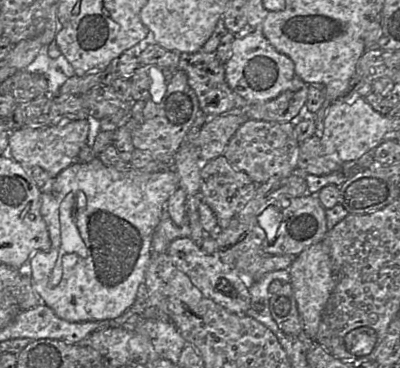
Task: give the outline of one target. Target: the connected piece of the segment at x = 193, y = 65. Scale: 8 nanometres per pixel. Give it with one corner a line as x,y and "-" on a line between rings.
222,17
217,22
211,37
198,52
180,54
178,68
186,73
188,84
198,98
200,110
207,117
219,116
231,109
242,108
249,104
228,86
225,79
225,63
219,60
216,53
222,37
227,32

